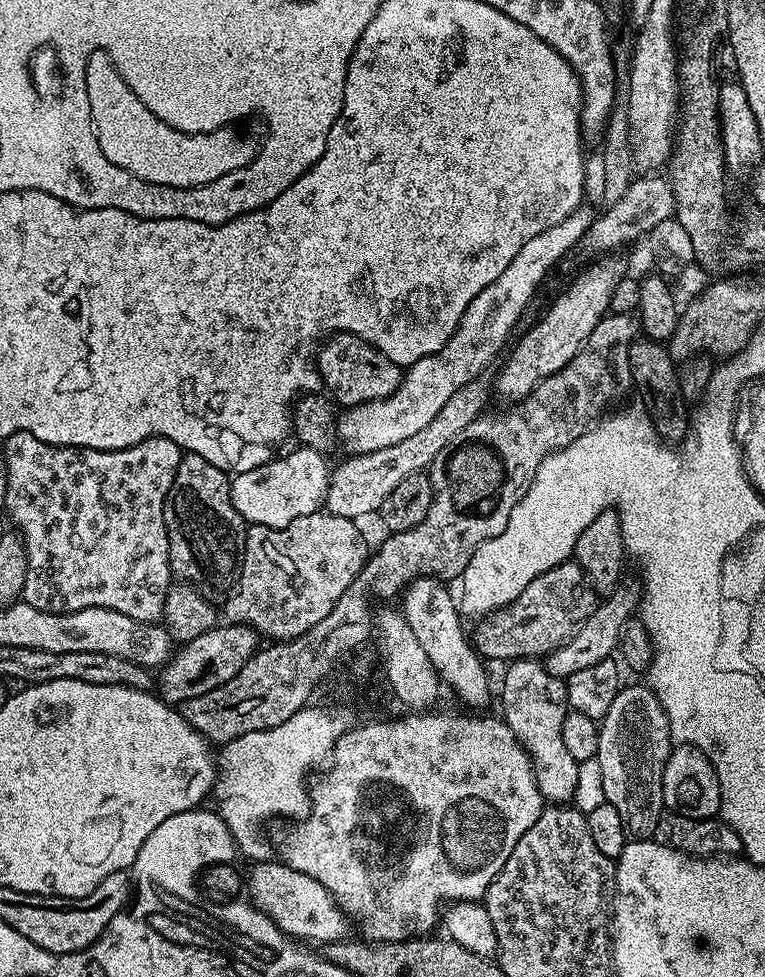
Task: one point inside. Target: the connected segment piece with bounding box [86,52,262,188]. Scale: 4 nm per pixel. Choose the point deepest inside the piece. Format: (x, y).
(128, 133)

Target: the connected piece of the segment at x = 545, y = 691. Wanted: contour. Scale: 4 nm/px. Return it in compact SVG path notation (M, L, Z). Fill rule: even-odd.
M539 659L513 660L504 672L504 685L500 688L500 704L504 707L502 719L514 730L518 742L526 750L534 770L534 782L538 786L541 796L552 806L564 806L574 801L574 790L578 785L578 770L580 761L566 751L562 743L562 722L570 711L568 706L568 685L559 680L554 674L547 672Z

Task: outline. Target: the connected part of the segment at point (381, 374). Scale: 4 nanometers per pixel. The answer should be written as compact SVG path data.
M341 330L323 341L314 359L316 367L320 369L320 379L327 395L337 405L344 404L340 406L345 409L386 399L394 394L394 390L398 390L402 379L401 365L386 358L386 354L378 351L373 344L358 339L347 330Z

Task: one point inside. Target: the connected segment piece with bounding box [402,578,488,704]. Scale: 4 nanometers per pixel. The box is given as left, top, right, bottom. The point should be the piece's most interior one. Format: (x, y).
(430, 611)

